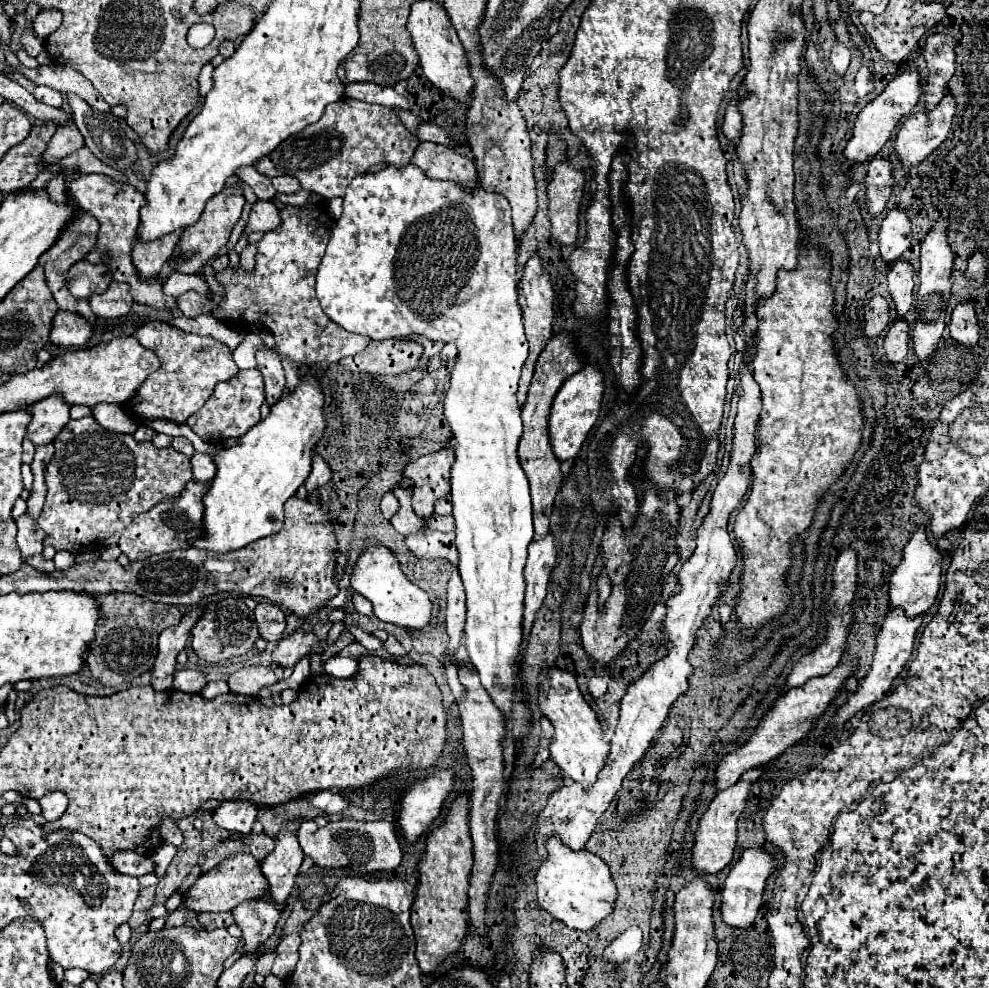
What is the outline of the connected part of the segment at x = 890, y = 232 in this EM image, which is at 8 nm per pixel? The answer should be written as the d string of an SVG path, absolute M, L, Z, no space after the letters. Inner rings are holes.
M891 209L879 227L879 251L883 263L893 263L911 243L911 223L901 209Z

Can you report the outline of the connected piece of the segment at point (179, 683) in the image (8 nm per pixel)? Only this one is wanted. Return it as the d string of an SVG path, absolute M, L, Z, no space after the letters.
M191 669L175 671L175 677L173 677L173 689L183 693L199 693L205 683L207 683L205 675L201 671L191 671Z

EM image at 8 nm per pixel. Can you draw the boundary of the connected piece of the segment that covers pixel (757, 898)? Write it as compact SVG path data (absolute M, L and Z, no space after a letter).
M745 849L739 861L731 867L725 887L723 887L723 901L721 901L721 917L729 927L749 927L761 907L761 897L765 889L767 875L773 871L777 861L765 849Z

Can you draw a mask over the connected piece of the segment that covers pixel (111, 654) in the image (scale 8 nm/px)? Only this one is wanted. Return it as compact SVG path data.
M105 593L99 603L99 621L95 639L89 645L85 663L91 675L109 687L121 685L139 677L153 667L157 655L157 637L163 629L173 627L181 621L181 611L175 605L153 603L135 593Z

